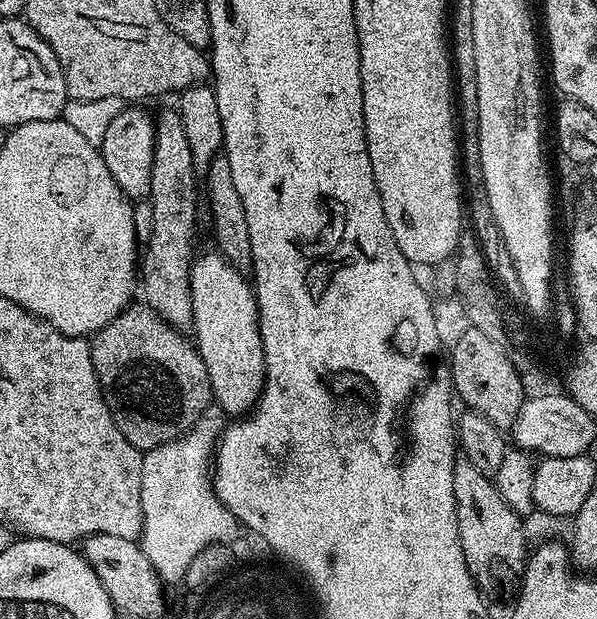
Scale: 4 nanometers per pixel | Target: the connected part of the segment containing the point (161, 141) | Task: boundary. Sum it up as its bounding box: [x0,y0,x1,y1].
[139,107,199,330]

